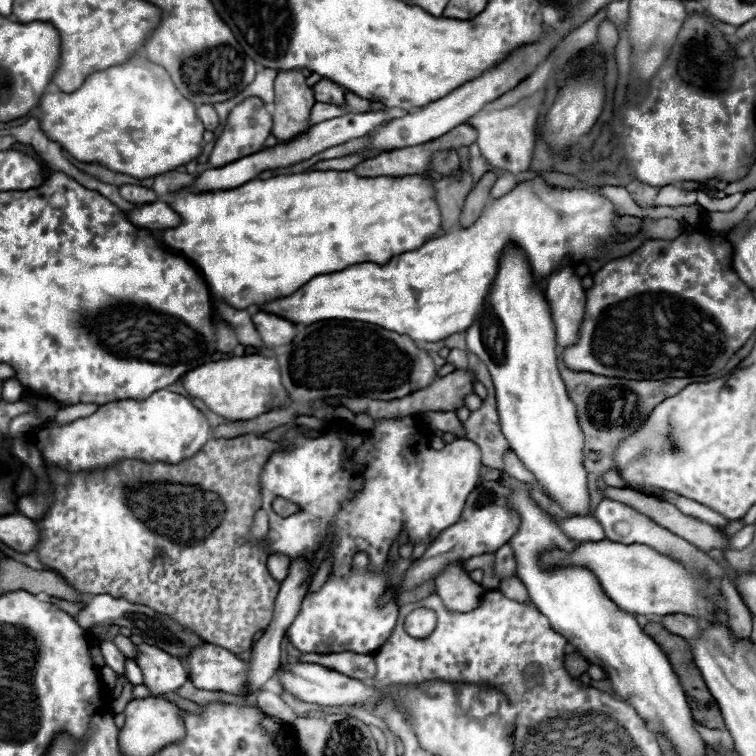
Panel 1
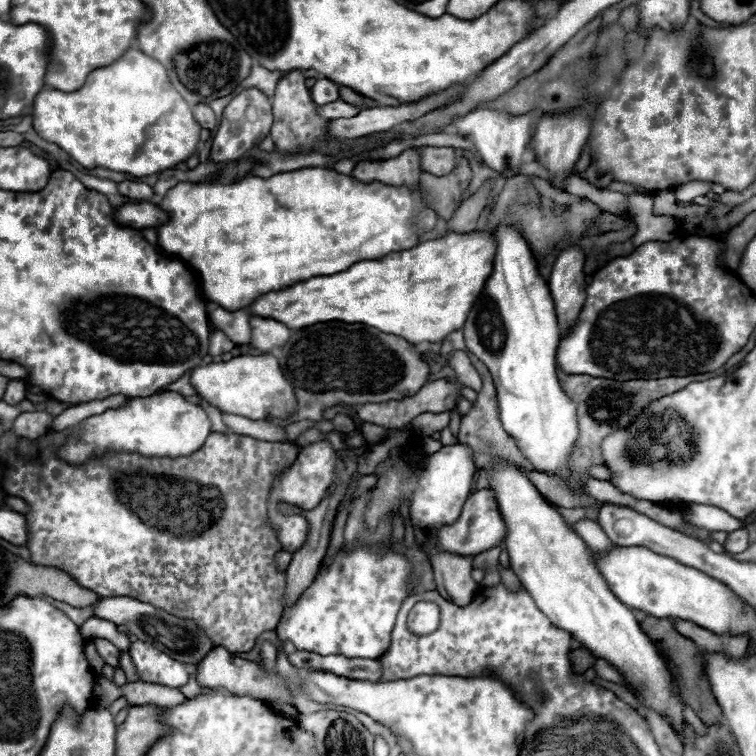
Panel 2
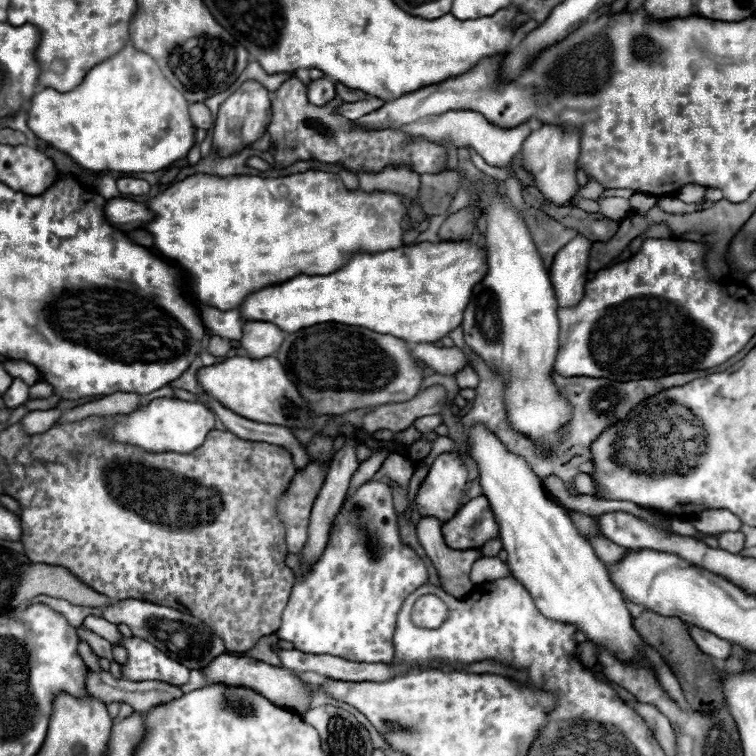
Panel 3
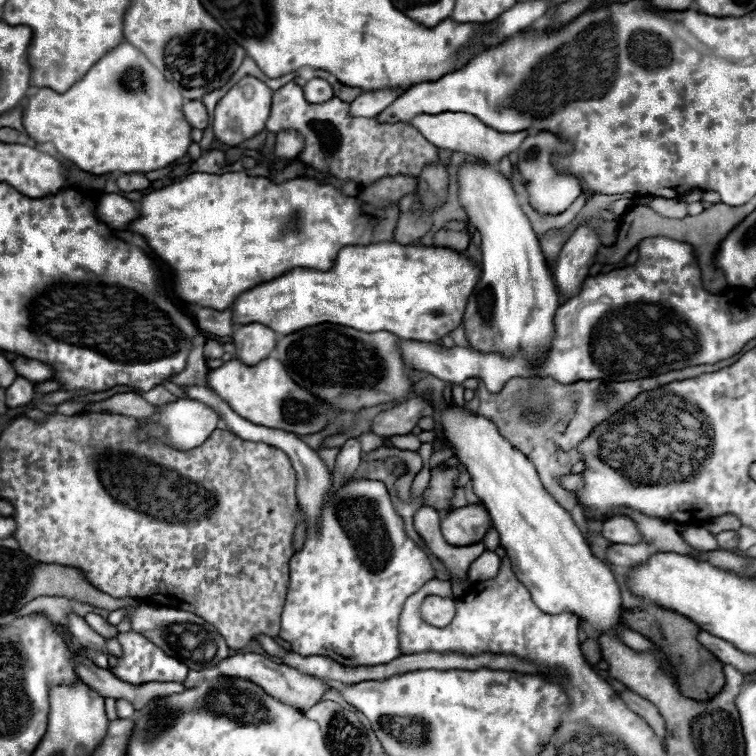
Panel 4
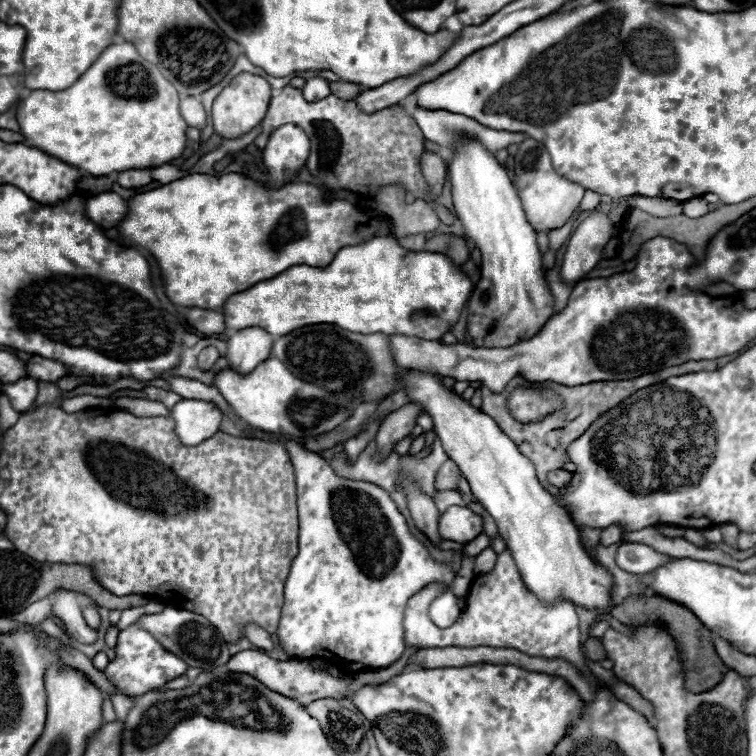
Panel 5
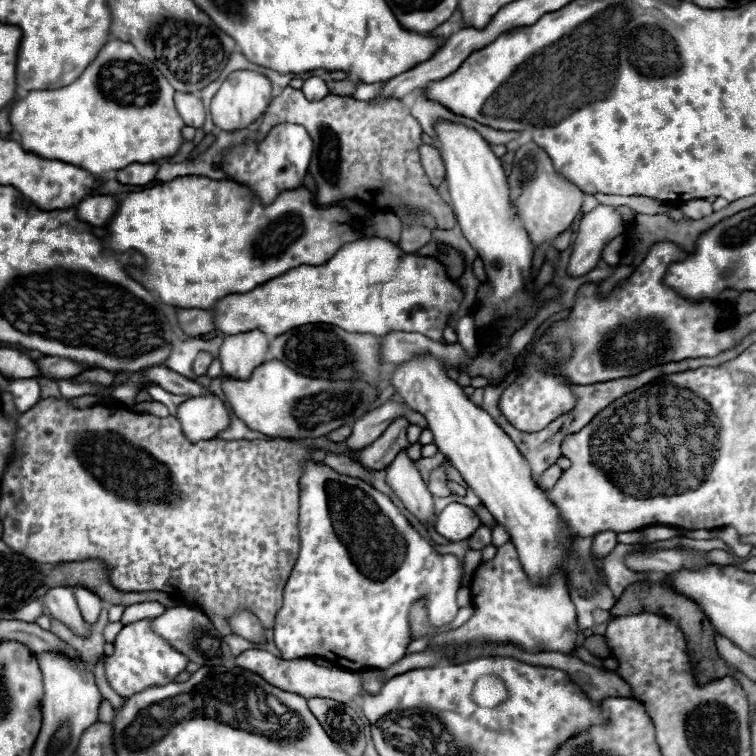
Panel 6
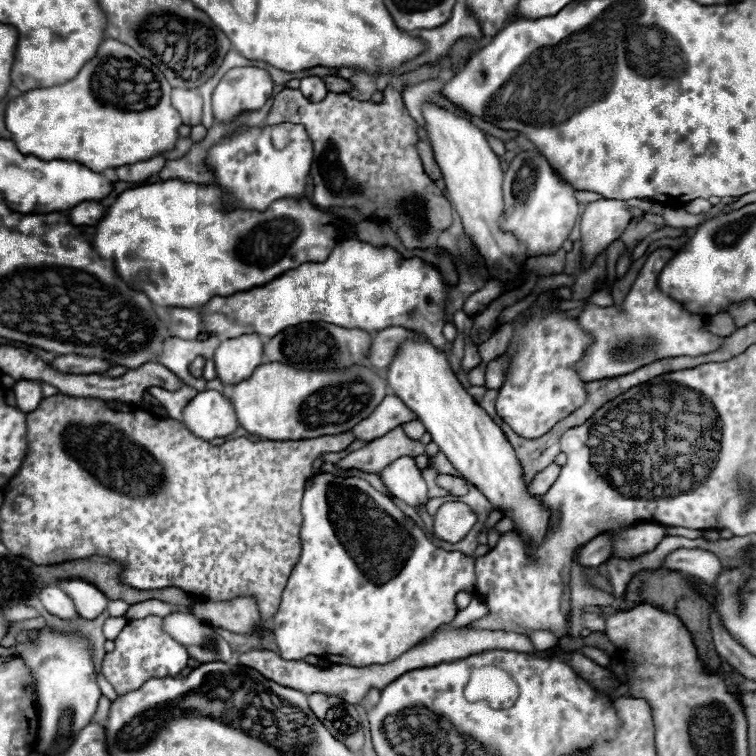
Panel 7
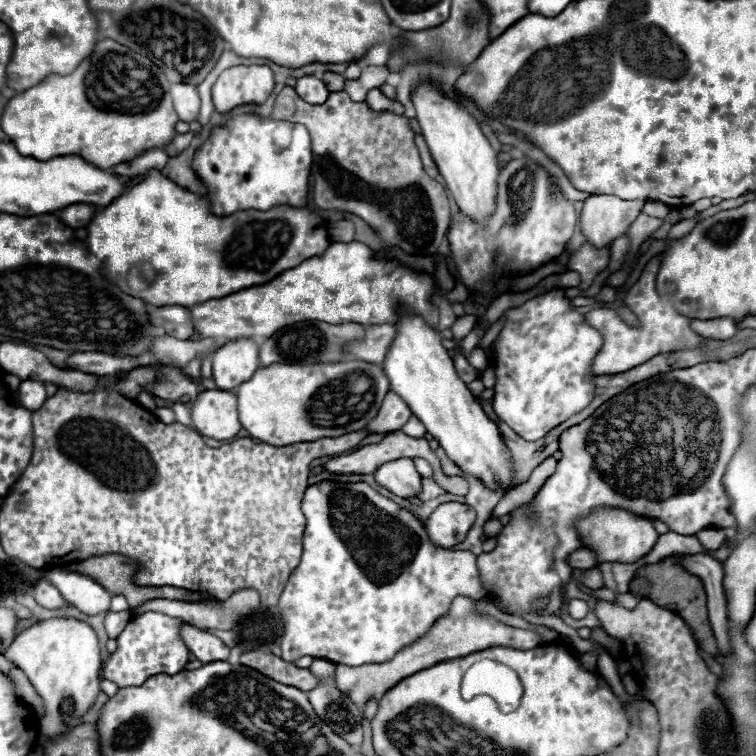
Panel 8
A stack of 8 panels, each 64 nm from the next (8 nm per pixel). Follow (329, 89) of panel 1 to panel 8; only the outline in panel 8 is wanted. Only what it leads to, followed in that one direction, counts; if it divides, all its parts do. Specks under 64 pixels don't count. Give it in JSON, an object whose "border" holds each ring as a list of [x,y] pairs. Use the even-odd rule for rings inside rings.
{"border":[[[302,76],[302,78],[298,78],[294,90],[308,104],[324,104],[326,98],[328,98],[328,94],[330,94],[326,90],[326,84],[322,80],[318,80],[316,76]]]}

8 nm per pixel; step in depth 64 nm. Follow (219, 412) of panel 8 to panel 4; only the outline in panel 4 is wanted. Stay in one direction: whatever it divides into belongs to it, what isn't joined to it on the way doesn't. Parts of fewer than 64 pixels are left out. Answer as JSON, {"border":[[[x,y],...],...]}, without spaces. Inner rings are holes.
{"border":[[[176,400],[176,402],[168,402],[168,404],[160,406],[150,418],[144,418],[140,422],[142,424],[152,422],[152,424],[166,426],[166,442],[170,442],[170,446],[174,446],[178,450],[192,450],[192,448],[200,446],[216,430],[218,414],[198,400]]]}

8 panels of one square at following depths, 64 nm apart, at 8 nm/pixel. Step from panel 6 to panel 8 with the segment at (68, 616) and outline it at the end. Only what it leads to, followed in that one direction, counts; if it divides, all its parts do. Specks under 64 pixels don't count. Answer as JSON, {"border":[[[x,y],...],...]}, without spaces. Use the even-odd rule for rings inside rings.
{"border":[[[40,580],[34,584],[32,588],[34,592],[34,598],[40,606],[44,608],[50,608],[50,610],[58,610],[58,608],[68,608],[70,602],[64,600],[64,596],[58,592],[56,586],[52,586],[48,580]]]}

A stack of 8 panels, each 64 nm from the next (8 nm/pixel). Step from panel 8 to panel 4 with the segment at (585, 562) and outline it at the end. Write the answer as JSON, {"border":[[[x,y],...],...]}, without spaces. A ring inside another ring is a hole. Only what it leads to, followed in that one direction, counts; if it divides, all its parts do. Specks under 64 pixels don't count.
{"border":[[[614,516],[602,524],[602,536],[612,544],[648,544],[634,520],[628,516]]]}

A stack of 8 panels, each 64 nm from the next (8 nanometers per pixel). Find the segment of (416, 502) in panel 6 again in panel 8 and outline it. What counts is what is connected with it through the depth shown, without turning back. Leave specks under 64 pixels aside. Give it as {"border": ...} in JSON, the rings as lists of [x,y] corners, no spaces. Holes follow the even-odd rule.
{"border":[[[410,458],[386,462],[374,473],[374,478],[380,486],[406,500],[416,498],[422,492],[422,476]]]}

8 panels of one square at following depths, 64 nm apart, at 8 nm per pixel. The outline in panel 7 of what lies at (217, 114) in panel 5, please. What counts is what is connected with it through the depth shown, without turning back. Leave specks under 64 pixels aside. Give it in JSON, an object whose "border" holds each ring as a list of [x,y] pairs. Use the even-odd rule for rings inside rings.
{"border":[[[232,68],[212,94],[212,112],[218,122],[234,122],[242,112],[260,110],[272,96],[274,82],[262,68]]]}

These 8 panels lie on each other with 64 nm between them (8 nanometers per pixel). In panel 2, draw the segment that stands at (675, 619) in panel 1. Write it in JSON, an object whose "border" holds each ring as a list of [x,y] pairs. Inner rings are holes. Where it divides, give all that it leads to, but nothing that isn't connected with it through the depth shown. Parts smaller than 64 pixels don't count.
{"border":[[[676,618],[676,620],[674,620],[674,628],[676,628],[682,636],[690,638],[690,640],[692,640],[698,648],[702,648],[702,650],[710,650],[710,652],[722,650],[722,640],[720,640],[716,634],[708,632],[706,628],[698,626],[698,624],[690,622],[690,620],[680,620],[680,618]]]}

